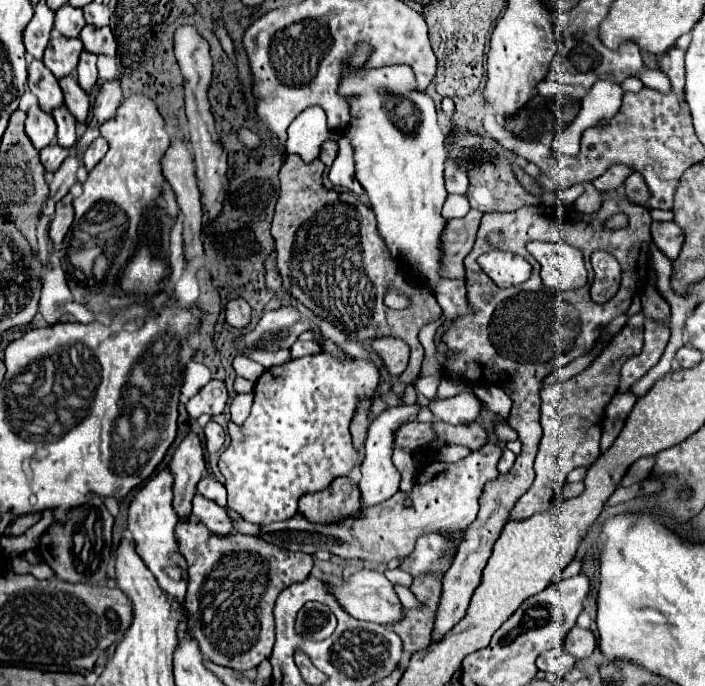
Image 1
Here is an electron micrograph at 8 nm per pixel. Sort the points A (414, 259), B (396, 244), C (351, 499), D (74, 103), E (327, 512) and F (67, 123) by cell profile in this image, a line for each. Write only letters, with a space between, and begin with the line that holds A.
A B
C E
D
F

